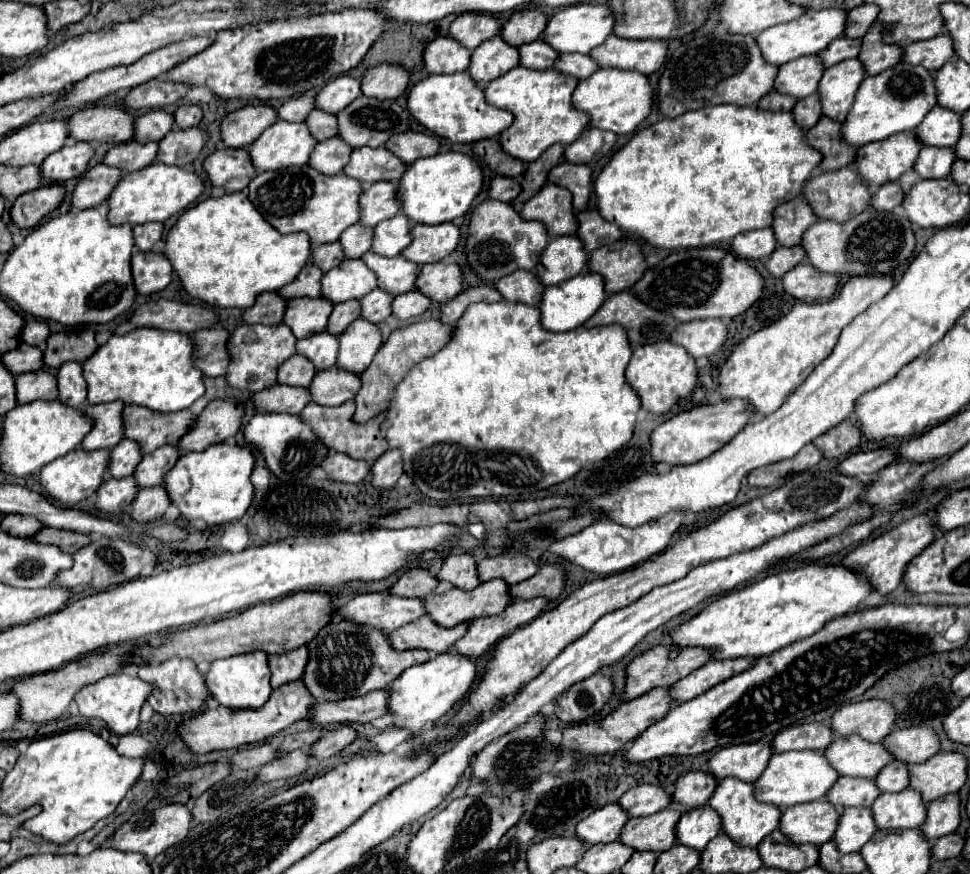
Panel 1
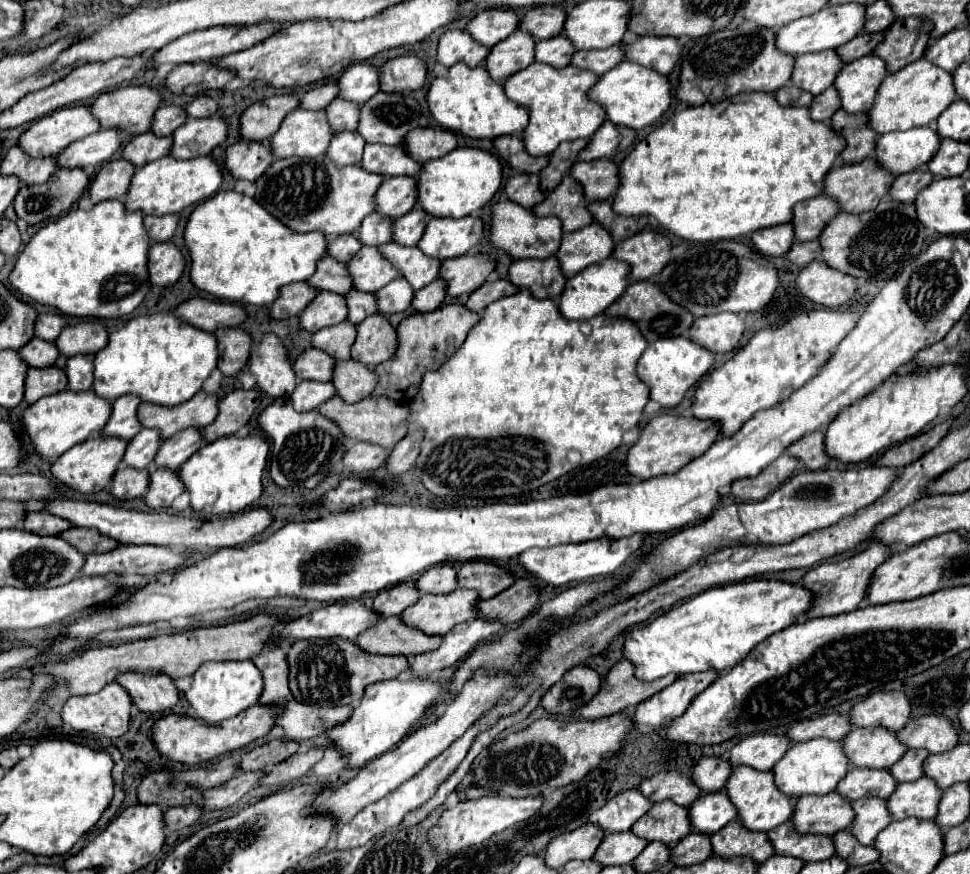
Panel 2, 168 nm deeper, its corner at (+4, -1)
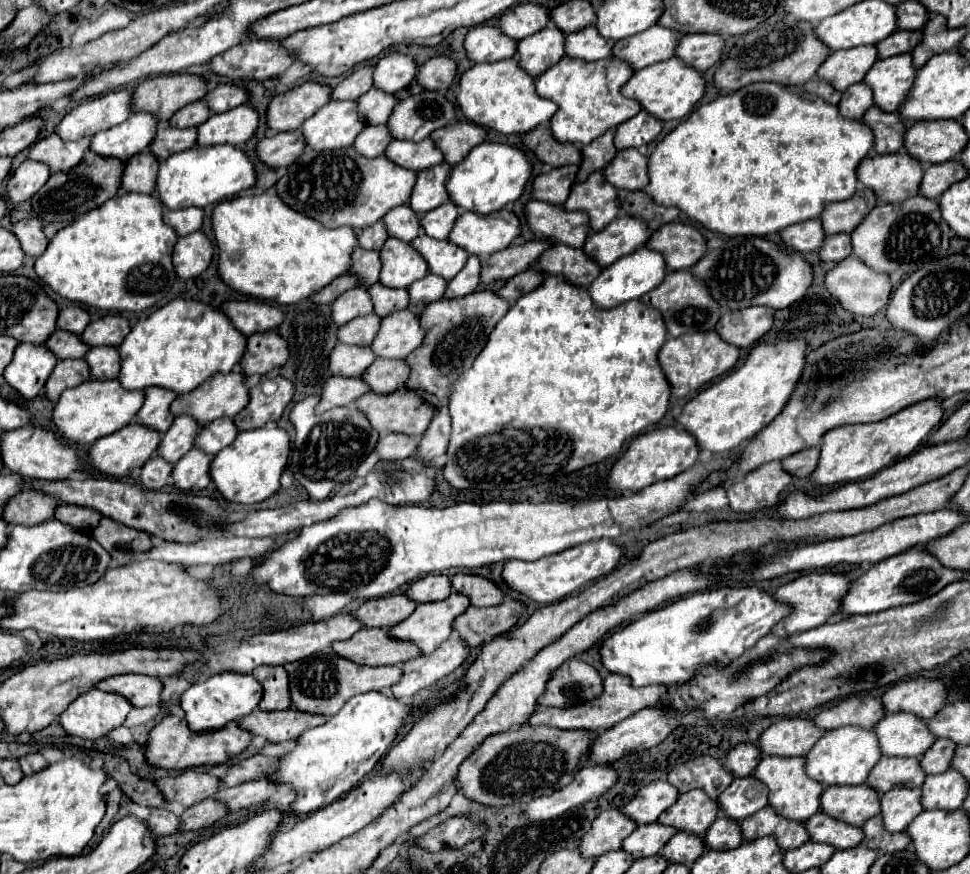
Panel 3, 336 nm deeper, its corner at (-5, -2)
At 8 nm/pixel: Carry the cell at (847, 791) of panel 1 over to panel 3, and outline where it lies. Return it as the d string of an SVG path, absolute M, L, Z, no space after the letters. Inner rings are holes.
M886 758L870 770L866 784L874 788L878 794L884 794L894 788L920 788L924 782L924 774L918 766L918 758Z

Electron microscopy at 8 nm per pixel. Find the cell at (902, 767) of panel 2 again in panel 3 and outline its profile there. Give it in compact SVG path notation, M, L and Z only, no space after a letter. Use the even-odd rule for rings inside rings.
M936 740L920 758L920 768L924 774L942 774L948 770L950 758L954 754L954 742L950 740Z

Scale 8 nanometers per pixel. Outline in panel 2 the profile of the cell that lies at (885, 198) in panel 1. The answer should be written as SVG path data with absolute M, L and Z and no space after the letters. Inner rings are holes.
M917 169L917 171L911 171L911 173L899 175L893 181L889 195L895 201L901 201L901 203L913 203L917 193L921 189L925 189L931 181L933 181L933 173L927 173L927 169Z

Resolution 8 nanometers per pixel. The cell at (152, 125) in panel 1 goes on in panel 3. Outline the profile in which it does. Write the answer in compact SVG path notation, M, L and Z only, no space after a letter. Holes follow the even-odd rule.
M200 100L194 104L186 104L184 108L180 108L172 118L170 118L170 126L174 128L192 128L198 126L202 122L206 122L206 118L210 116L208 106Z

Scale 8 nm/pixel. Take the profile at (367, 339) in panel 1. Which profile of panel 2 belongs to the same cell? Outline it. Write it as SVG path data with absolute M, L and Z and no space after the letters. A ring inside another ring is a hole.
M381 313L367 317L357 325L357 341L351 347L351 359L375 367L387 361L397 349L397 331Z

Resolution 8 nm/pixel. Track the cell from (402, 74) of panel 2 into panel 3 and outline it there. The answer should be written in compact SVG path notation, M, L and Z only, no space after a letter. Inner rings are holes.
M434 56L422 64L418 64L416 82L424 90L448 90L454 82L456 64L448 56Z

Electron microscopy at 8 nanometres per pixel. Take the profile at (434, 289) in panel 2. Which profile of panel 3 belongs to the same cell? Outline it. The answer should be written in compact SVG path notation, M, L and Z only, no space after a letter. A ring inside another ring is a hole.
M470 256L466 260L466 266L448 282L444 296L446 298L460 298L460 296L466 296L466 294L474 292L480 286L478 274L480 274L480 258Z

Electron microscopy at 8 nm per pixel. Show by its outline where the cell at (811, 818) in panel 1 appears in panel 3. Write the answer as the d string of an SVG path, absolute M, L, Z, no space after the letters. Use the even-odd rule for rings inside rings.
M866 784L830 786L822 792L820 812L850 826L862 826L862 822L878 814L878 794Z

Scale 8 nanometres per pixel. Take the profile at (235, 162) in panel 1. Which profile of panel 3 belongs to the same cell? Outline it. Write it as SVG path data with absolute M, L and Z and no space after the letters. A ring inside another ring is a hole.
M300 130L296 132L276 132L270 138L262 138L256 146L256 156L270 168L290 166L306 148Z

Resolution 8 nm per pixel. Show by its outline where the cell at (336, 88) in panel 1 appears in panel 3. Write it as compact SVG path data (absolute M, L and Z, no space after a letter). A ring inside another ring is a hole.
M388 52L374 66L374 88L386 94L396 94L414 80L414 74L416 62L412 56Z

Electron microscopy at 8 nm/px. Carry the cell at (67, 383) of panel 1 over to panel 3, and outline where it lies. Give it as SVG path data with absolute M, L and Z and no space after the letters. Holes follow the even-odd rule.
M106 346L90 348L84 360L88 362L90 376L94 380L112 380L118 374L118 350L116 348L106 348Z

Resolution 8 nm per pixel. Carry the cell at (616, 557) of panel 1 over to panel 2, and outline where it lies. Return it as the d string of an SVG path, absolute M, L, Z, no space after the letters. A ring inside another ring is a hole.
M643 535L623 537L623 539L609 539L603 537L601 541L585 541L585 543L569 543L559 545L551 549L527 549L519 555L519 565L533 577L537 577L541 583L547 583L551 587L561 587L571 581L583 581L593 577L605 577L615 573L635 551L639 551L643 545Z

